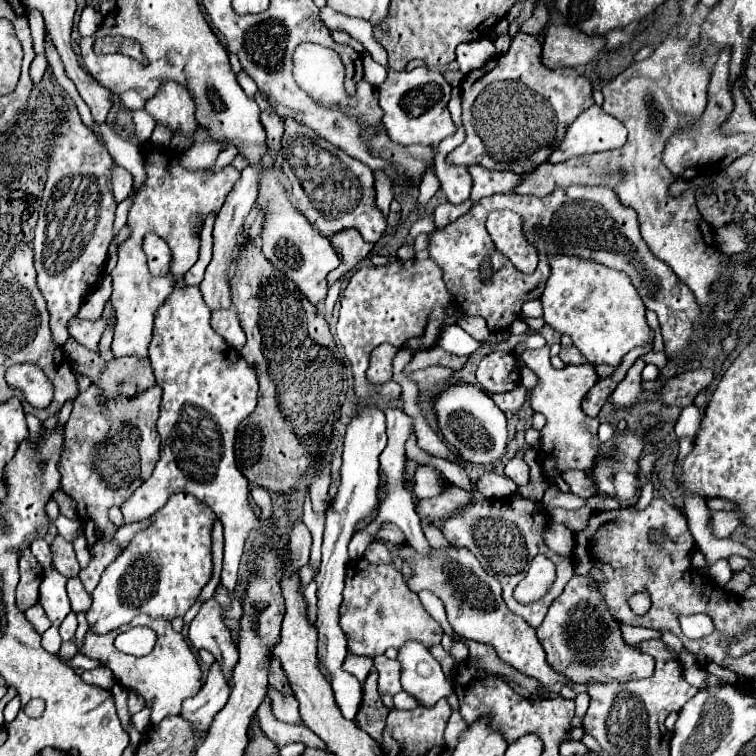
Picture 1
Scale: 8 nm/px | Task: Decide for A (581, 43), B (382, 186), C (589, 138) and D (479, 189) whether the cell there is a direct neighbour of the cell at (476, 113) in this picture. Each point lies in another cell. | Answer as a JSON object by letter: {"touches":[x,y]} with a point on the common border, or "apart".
{"A":{"touches":[552,68]},"B":"apart","C":{"touches":[567,129]},"D":{"touches":[497,170]}}

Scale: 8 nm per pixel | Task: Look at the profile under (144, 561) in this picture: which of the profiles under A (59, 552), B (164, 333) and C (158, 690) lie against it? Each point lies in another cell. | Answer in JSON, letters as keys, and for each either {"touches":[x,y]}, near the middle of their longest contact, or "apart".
{"A":"apart","B":{"touches":[193,496]},"C":{"touches":[128,622]}}

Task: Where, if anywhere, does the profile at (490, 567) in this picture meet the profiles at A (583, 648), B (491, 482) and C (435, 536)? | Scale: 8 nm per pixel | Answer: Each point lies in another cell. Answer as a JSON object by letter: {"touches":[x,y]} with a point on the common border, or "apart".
{"A":{"touches":[553,601]},"B":{"touches":[501,497]},"C":{"touches":[443,535]}}

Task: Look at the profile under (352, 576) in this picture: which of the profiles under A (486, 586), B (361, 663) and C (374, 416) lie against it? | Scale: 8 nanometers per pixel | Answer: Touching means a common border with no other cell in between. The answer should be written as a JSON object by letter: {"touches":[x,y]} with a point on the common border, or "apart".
{"A":{"touches":[411,589]},"B":{"touches":[361,655]},"C":{"touches":[339,607]}}

